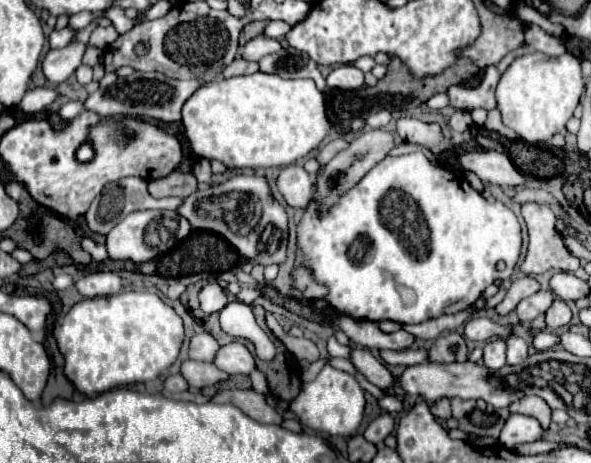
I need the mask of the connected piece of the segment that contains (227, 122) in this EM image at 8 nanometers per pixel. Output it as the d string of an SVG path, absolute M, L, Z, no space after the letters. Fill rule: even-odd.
M248 74L206 82L188 98L182 108L182 126L194 154L218 160L228 168L270 168L290 166L320 146L330 130L324 110L324 94L312 80L284 80L278 74Z

